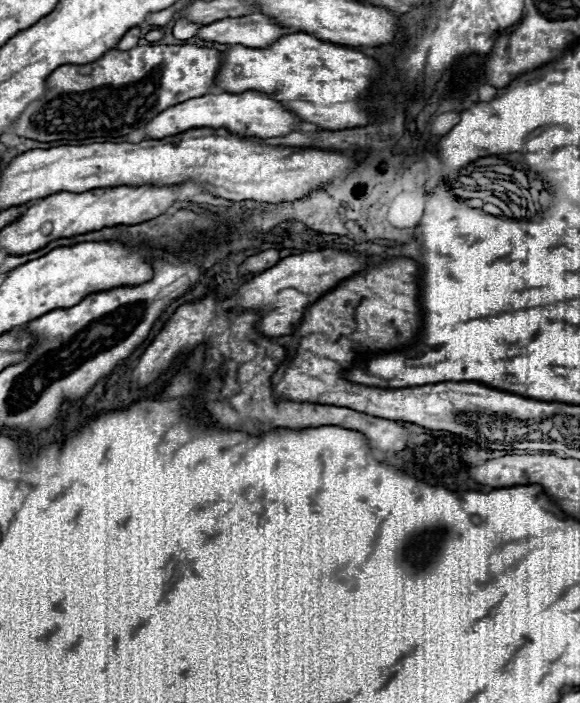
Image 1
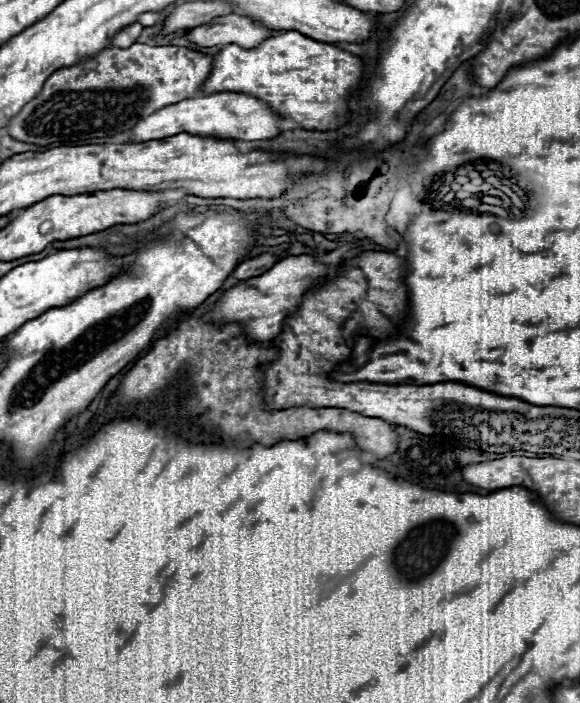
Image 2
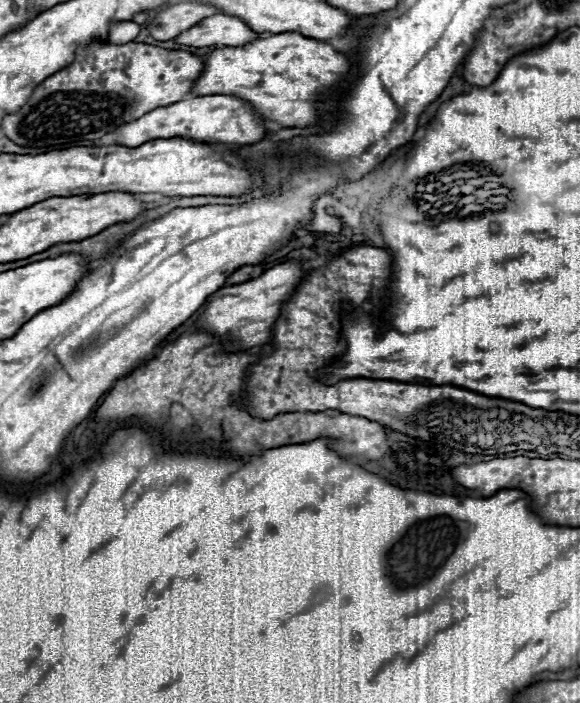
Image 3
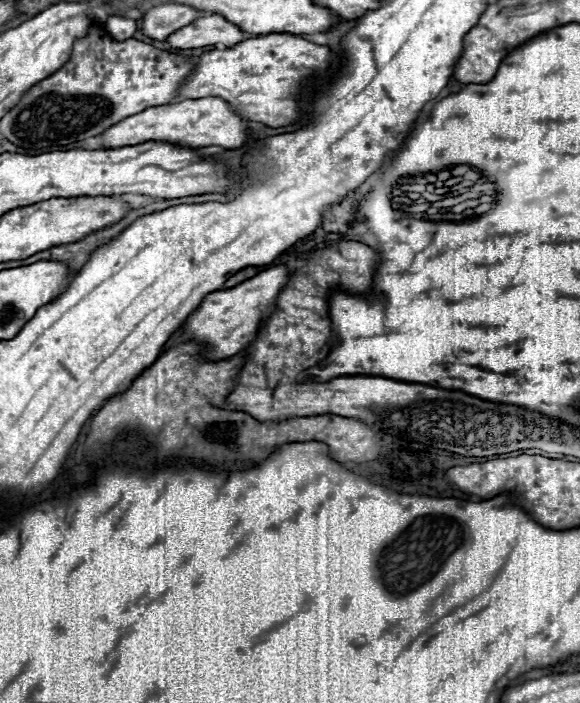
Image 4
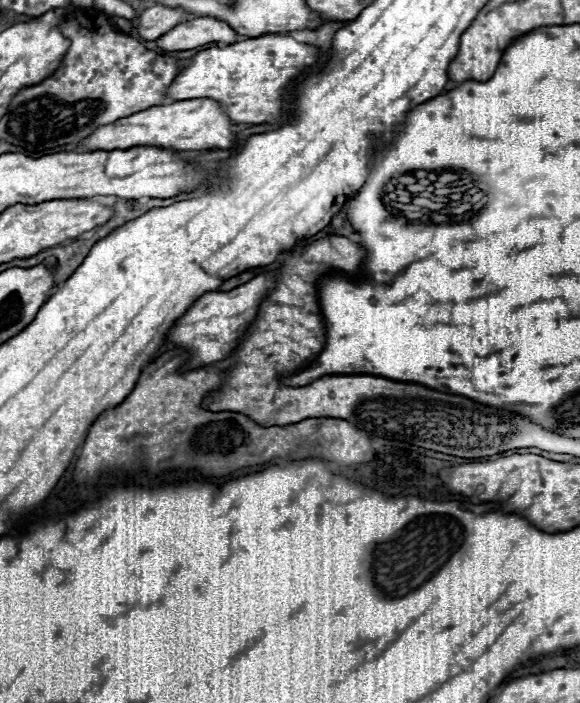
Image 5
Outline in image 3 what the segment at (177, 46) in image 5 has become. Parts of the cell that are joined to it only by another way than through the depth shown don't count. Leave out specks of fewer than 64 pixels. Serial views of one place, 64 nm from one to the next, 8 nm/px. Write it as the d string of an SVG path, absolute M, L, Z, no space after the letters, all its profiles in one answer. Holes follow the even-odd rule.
M214 14L204 20L200 20L196 26L180 32L174 42L176 44L186 44L186 46L244 46L252 40L258 40L266 34L256 34L252 32L242 20L226 14Z

